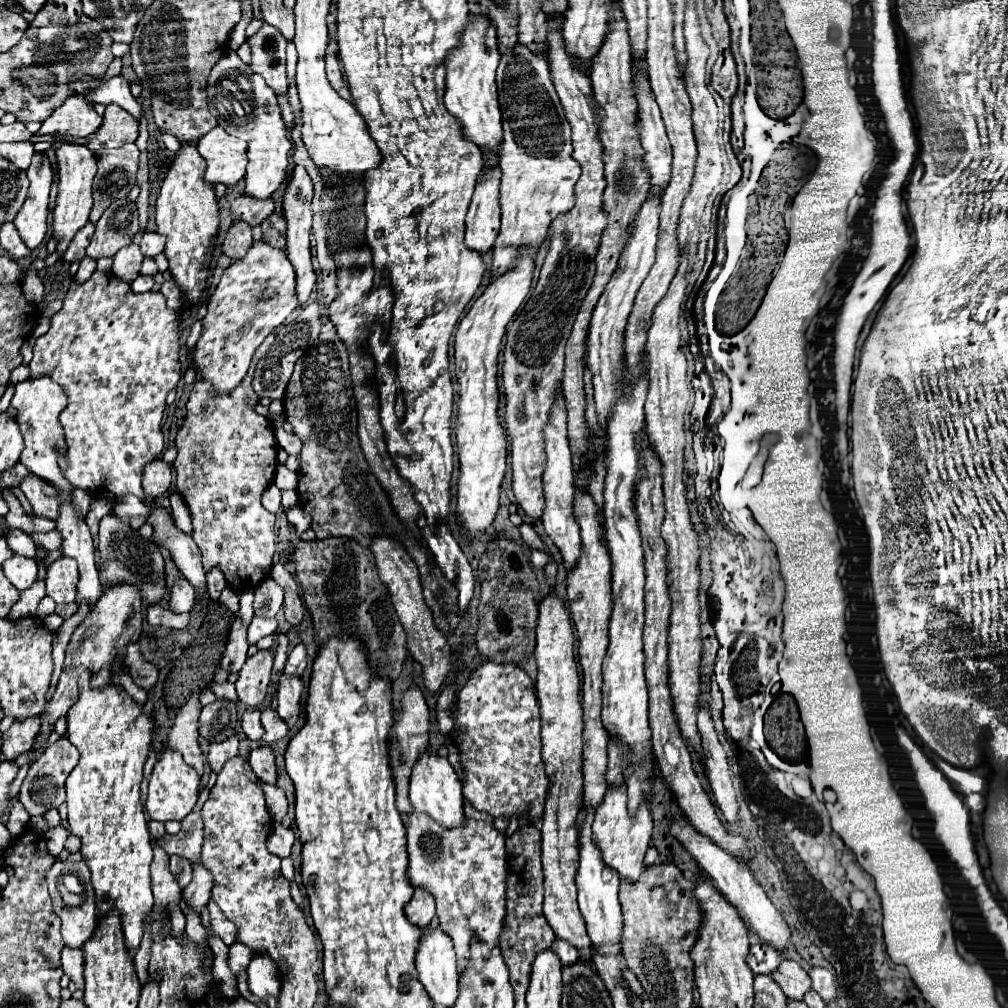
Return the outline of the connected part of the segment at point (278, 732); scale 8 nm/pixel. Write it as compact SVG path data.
M274 709L262 711L262 727L264 727L264 735L262 735L264 743L274 743L288 733L286 723L278 717L278 713Z

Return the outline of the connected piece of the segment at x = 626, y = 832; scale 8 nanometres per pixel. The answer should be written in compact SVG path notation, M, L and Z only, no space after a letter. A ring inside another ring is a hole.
M626 785L620 787L610 787L604 795L602 805L596 809L596 817L592 823L592 833L594 833L594 843L598 845L602 853L602 861L616 869L620 879L624 881L638 881L642 869L644 869L644 853L650 847L650 837L652 837L652 813L648 805L642 805L636 817L628 815L626 809Z

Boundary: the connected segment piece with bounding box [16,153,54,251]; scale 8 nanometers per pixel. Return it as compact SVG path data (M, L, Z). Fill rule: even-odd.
M36 153L28 169L30 191L22 209L16 215L16 229L30 251L34 251L48 231L48 199L52 185L52 167L44 153Z

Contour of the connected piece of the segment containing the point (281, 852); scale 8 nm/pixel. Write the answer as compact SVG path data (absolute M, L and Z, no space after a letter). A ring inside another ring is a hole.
M276 823L274 829L272 829L272 833L270 833L270 837L268 837L268 849L270 849L270 853L278 855L280 859L284 859L284 857L290 855L292 843L294 843L294 831Z

